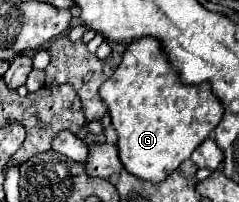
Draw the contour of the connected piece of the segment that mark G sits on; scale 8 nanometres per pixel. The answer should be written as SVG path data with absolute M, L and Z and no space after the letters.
M139 38L123 54L119 68L99 88L101 100L109 108L111 124L117 132L119 158L127 172L141 180L161 182L215 130L221 122L223 106L213 96L209 84L181 86L177 74L161 54L157 38Z

